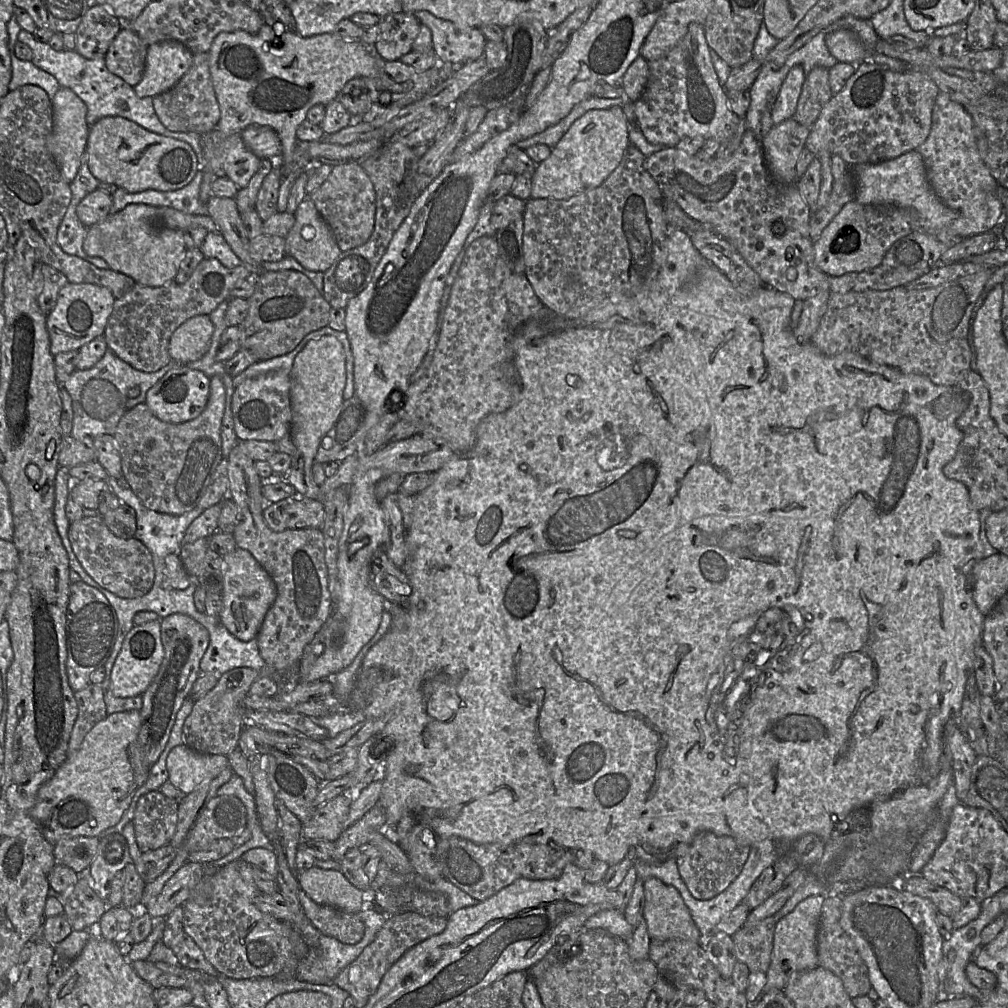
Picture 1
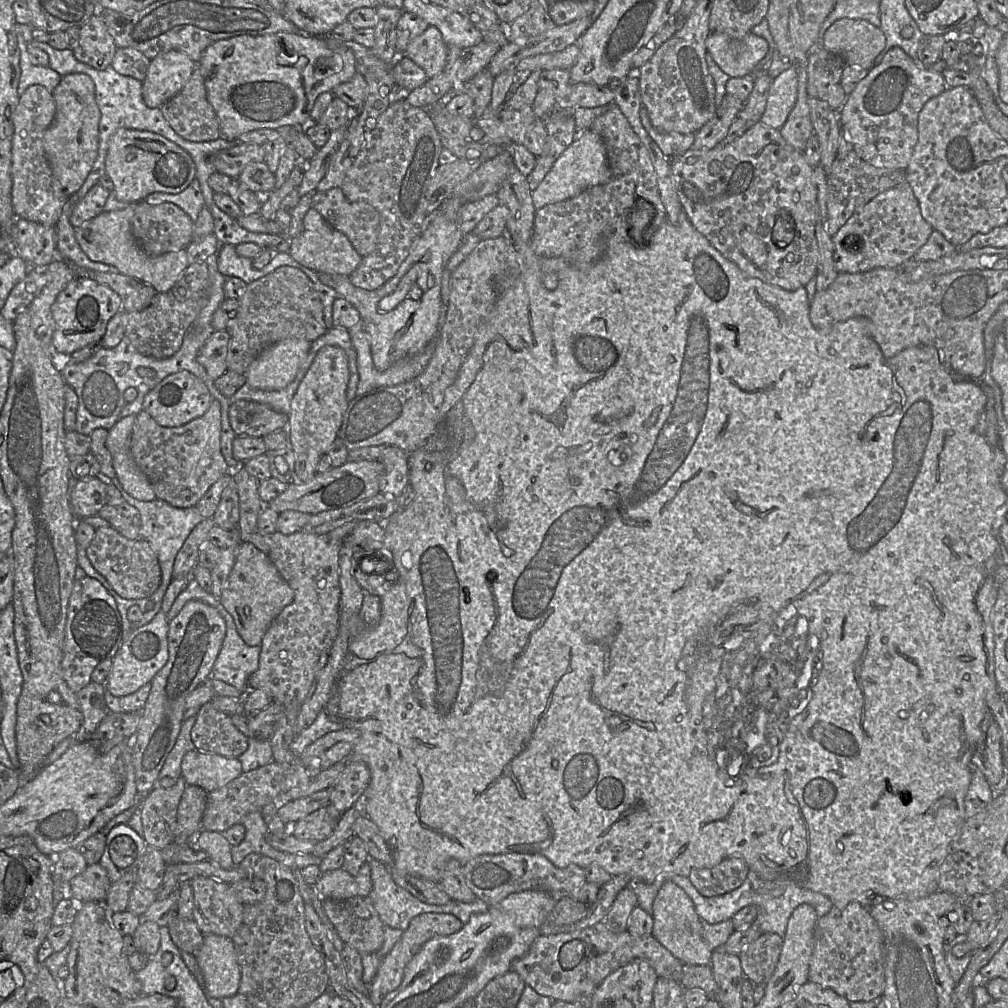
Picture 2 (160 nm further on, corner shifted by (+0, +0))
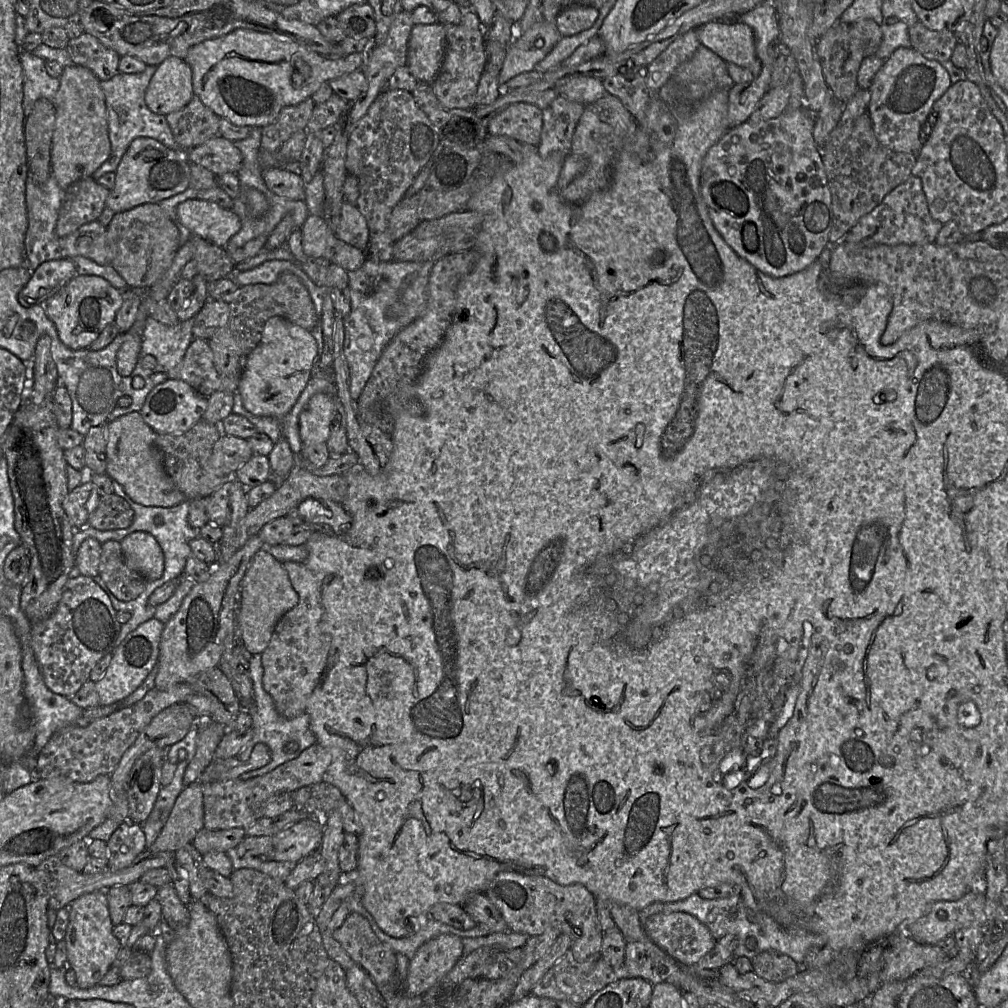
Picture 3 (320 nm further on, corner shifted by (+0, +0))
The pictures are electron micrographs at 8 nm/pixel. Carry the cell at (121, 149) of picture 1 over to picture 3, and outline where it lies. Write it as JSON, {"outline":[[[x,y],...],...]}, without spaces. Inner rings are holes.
{"outline":[[[135,138],[114,172],[115,184],[106,199],[105,207],[119,213],[145,203],[158,203],[181,193],[190,187],[190,165],[179,151],[166,147],[156,139]]]}

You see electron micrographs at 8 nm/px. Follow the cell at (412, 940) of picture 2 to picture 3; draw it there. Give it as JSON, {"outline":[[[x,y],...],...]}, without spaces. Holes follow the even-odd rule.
{"outline":[[[453,934],[433,938],[416,951],[409,960],[404,993],[423,995],[435,986],[463,956],[462,939]]]}

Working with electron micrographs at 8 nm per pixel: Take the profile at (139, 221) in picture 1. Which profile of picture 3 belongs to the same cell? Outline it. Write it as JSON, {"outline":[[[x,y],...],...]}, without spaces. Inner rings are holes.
{"outline":[[[98,220],[80,226],[60,239],[62,258],[86,257],[99,265],[111,264],[107,228]]]}

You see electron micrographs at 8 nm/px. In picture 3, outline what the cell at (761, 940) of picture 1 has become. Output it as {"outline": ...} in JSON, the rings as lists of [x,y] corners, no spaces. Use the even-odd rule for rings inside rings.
{"outline":[[[765,951],[751,960],[753,972],[768,982],[783,982],[799,973],[797,963],[787,955]]]}

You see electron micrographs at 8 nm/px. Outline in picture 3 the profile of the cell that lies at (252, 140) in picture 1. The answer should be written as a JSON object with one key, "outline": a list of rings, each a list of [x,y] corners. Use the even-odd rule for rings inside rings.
{"outline":[[[220,135],[190,149],[186,158],[189,163],[200,165],[218,176],[237,173],[243,162],[240,150]]]}

